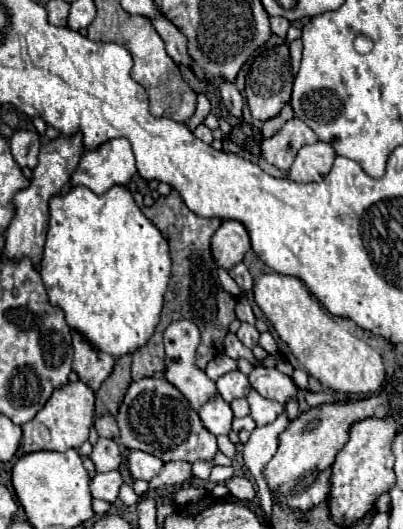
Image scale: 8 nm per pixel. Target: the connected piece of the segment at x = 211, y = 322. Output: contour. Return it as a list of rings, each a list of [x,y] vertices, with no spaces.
[[[136,190],[134,191],[134,200],[140,210],[160,228],[162,236],[170,244],[172,278],[170,278],[168,292],[164,296],[164,308],[162,308],[160,324],[156,326],[154,336],[132,354],[132,378],[140,380],[140,378],[146,378],[146,376],[160,374],[164,370],[162,334],[164,334],[166,326],[170,326],[176,318],[188,318],[200,328],[202,344],[198,348],[198,366],[204,368],[214,356],[218,356],[224,350],[224,336],[228,332],[228,324],[236,316],[236,312],[234,312],[236,298],[220,286],[220,280],[218,280],[218,274],[216,274],[218,264],[216,264],[216,260],[212,256],[212,248],[210,248],[212,234],[216,232],[216,228],[220,226],[222,220],[220,218],[196,216],[184,204],[184,200],[180,198],[180,194],[176,190],[172,190],[168,196],[160,196],[158,202],[151,207],[147,207],[141,194]]]

